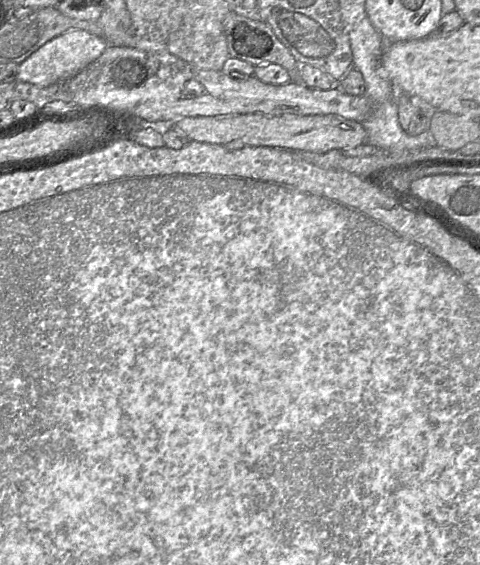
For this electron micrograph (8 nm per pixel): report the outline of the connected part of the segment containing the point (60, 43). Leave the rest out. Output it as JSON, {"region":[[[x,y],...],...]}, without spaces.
{"region":[[[67,31],[45,43],[23,61],[19,65],[17,80],[38,87],[47,87],[58,81],[69,79],[97,60],[108,45],[102,37],[86,31]]]}

